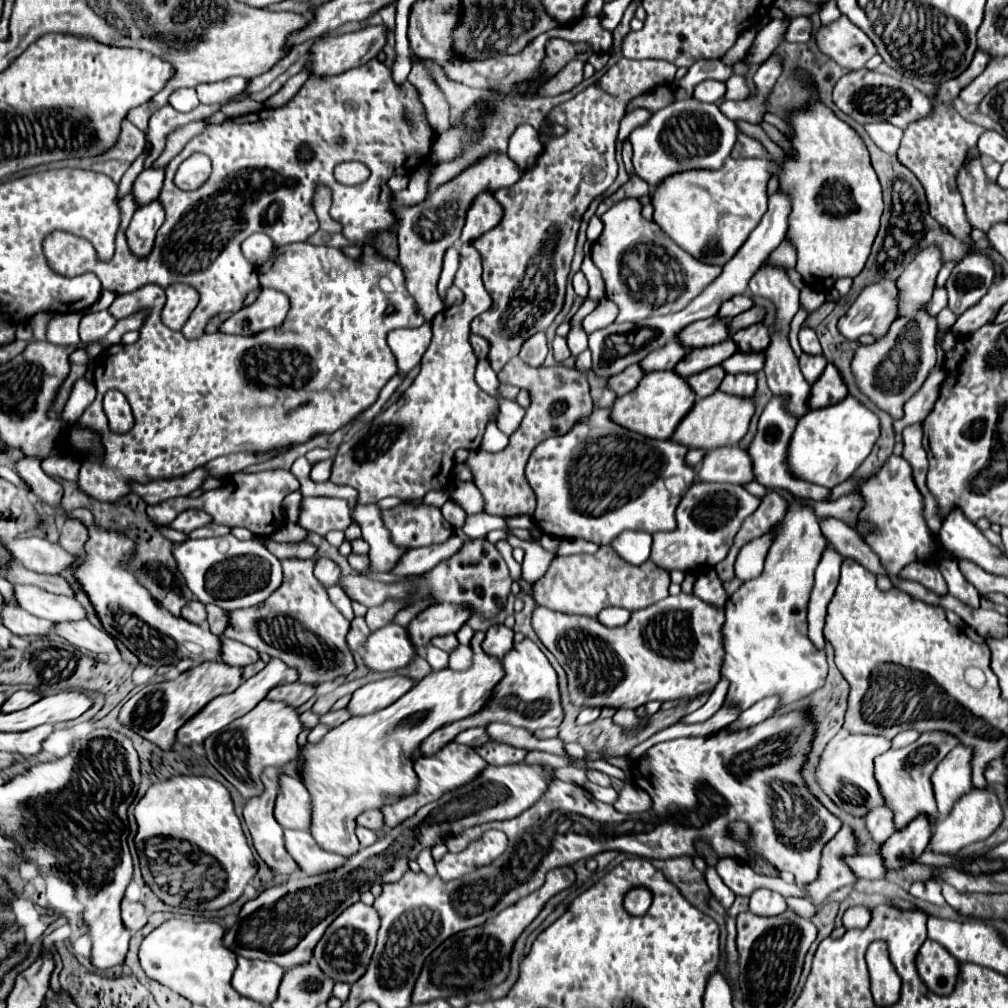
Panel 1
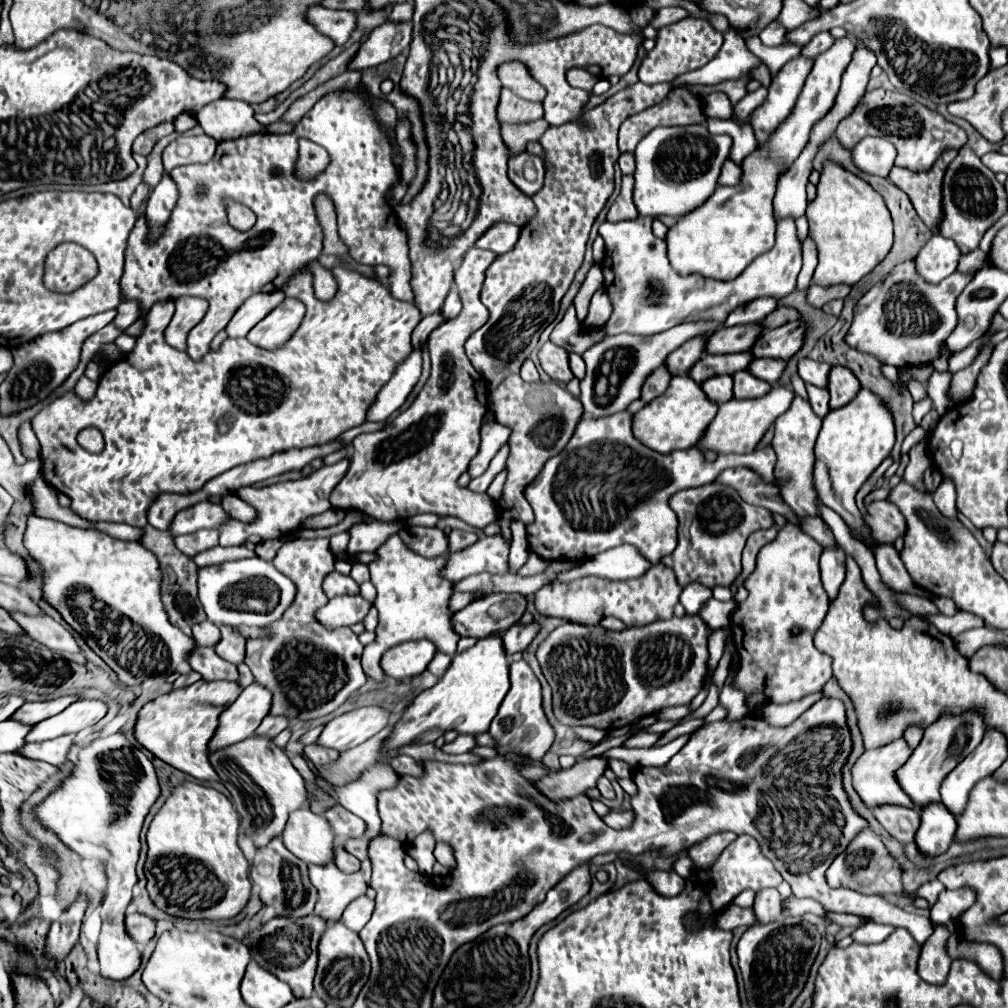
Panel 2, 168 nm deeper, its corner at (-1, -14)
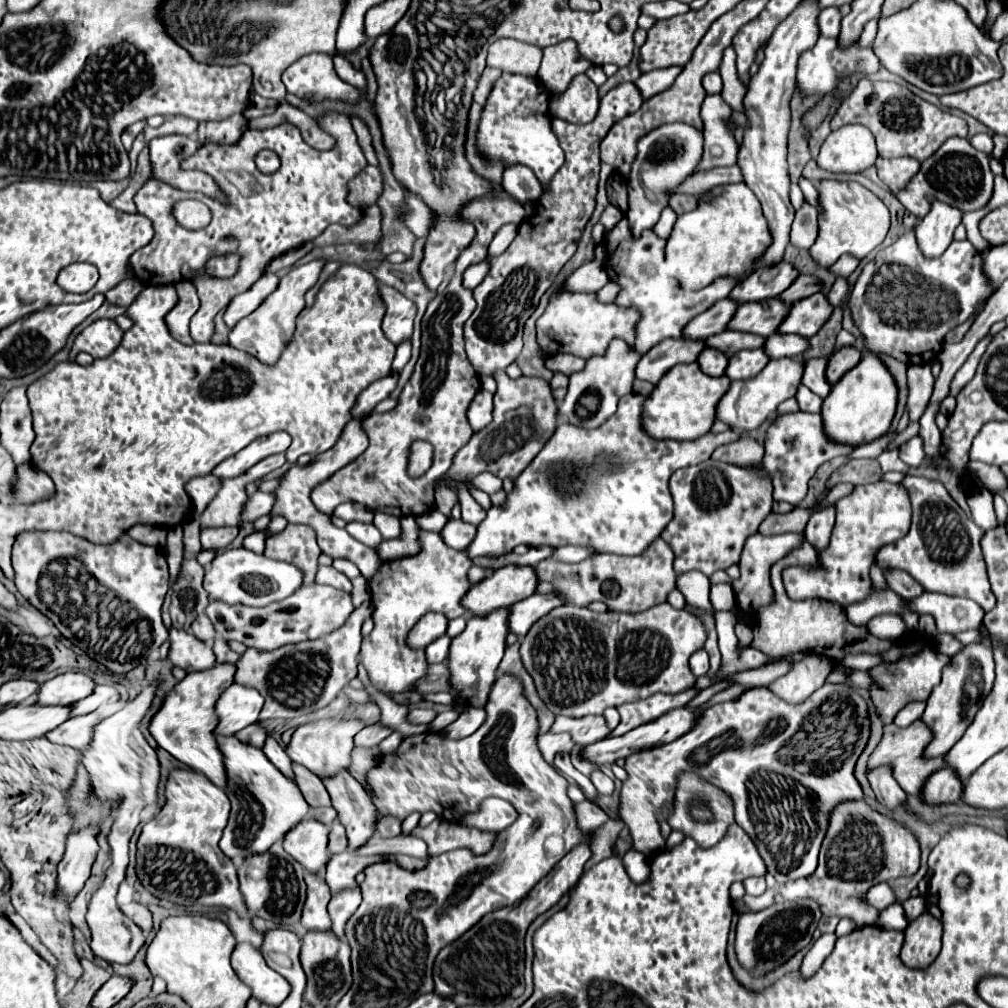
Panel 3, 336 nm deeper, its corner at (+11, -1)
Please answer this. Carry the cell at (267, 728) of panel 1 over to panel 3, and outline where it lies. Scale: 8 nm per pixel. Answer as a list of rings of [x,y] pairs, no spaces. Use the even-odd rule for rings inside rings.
[[[216,737],[218,749],[224,757],[226,767],[226,795],[232,803],[228,825],[222,833],[220,847],[222,851],[234,857],[250,857],[254,853],[268,851],[272,843],[282,841],[284,833],[290,831],[298,821],[308,817],[310,807],[302,797],[298,785],[286,777],[258,747],[250,747],[250,743],[242,743],[240,739],[232,737]]]

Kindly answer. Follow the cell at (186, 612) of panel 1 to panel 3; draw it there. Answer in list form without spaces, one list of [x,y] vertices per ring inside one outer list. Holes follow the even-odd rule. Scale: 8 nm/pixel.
[[[200,615],[198,619],[194,619],[194,623],[192,623],[192,633],[200,639],[200,641],[204,641],[204,643],[212,643],[212,639],[214,639],[214,635],[216,635],[216,631],[214,631],[214,625],[210,623],[210,619],[206,617],[206,615]]]

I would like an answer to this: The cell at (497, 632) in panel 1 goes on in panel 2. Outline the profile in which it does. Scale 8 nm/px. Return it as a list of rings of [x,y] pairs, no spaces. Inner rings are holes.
[[[530,622],[530,624],[514,624],[510,626],[502,640],[504,640],[504,648],[508,654],[514,652],[524,652],[528,648],[528,644],[532,644],[532,640],[536,638],[536,634],[540,632],[540,624],[538,622]]]

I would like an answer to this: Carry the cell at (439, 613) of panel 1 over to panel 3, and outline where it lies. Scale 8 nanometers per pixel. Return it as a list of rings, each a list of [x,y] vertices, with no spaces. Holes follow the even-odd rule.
[[[502,567],[492,575],[484,577],[480,583],[470,587],[470,593],[464,595],[462,605],[468,613],[476,617],[486,617],[496,609],[510,607],[534,593],[538,585],[534,567]]]

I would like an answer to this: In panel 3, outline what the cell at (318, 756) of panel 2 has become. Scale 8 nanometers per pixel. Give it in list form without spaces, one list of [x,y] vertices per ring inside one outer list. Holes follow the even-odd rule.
[[[350,769],[338,771],[334,779],[322,779],[322,783],[338,811],[338,821],[346,827],[350,841],[348,849],[360,847],[368,837],[372,837],[374,823],[378,821],[376,807],[372,805],[362,785],[350,775]]]

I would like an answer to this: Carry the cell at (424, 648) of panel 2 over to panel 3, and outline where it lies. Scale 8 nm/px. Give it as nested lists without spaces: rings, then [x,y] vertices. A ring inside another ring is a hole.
[[[428,613],[424,615],[412,629],[408,635],[408,643],[410,647],[418,647],[424,649],[426,645],[430,645],[434,639],[438,639],[440,635],[444,635],[446,631],[446,617],[438,615],[438,613]]]

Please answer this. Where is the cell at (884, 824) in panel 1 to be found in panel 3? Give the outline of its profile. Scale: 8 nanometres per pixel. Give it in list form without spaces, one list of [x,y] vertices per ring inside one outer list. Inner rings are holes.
[[[878,767],[878,769],[870,771],[868,781],[870,781],[870,787],[872,787],[880,805],[884,805],[888,809],[898,809],[908,801],[908,795],[894,781],[888,767]]]

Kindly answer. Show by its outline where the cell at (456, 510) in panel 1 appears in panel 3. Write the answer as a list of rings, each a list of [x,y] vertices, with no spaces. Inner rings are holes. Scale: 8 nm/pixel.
[[[450,519],[440,531],[440,535],[448,547],[456,551],[464,551],[472,543],[476,535],[476,527],[470,523],[464,523],[462,519]]]

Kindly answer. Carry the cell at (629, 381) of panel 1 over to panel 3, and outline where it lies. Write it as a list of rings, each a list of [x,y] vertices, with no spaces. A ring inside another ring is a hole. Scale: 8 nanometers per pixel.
[[[664,339],[654,345],[636,365],[636,377],[642,381],[658,383],[662,375],[678,363],[692,363],[704,351],[704,341]]]

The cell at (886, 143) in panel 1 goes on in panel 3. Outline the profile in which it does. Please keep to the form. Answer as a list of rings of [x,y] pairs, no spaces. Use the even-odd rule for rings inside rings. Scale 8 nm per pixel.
[[[846,125],[828,135],[816,161],[834,173],[856,173],[872,167],[876,157],[876,139],[868,127]]]

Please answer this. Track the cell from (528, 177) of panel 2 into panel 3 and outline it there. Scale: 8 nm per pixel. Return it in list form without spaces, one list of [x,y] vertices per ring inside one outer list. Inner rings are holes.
[[[518,163],[518,167],[504,169],[502,187],[506,187],[506,193],[520,203],[534,203],[542,193],[538,177],[528,167],[522,167],[522,163]]]

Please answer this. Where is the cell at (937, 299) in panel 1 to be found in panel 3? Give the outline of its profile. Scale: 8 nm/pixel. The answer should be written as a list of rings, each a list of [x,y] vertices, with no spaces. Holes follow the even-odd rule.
[[[914,231],[904,233],[896,243],[882,249],[870,263],[864,265],[852,293],[850,293],[850,313],[854,325],[866,337],[866,347],[896,359],[910,359],[910,363],[928,363],[932,361],[940,349],[944,335],[956,325],[964,323],[976,309],[976,305],[990,295],[988,279],[982,273],[980,253],[972,247],[968,239],[952,241],[942,257],[926,259],[916,247]]]

